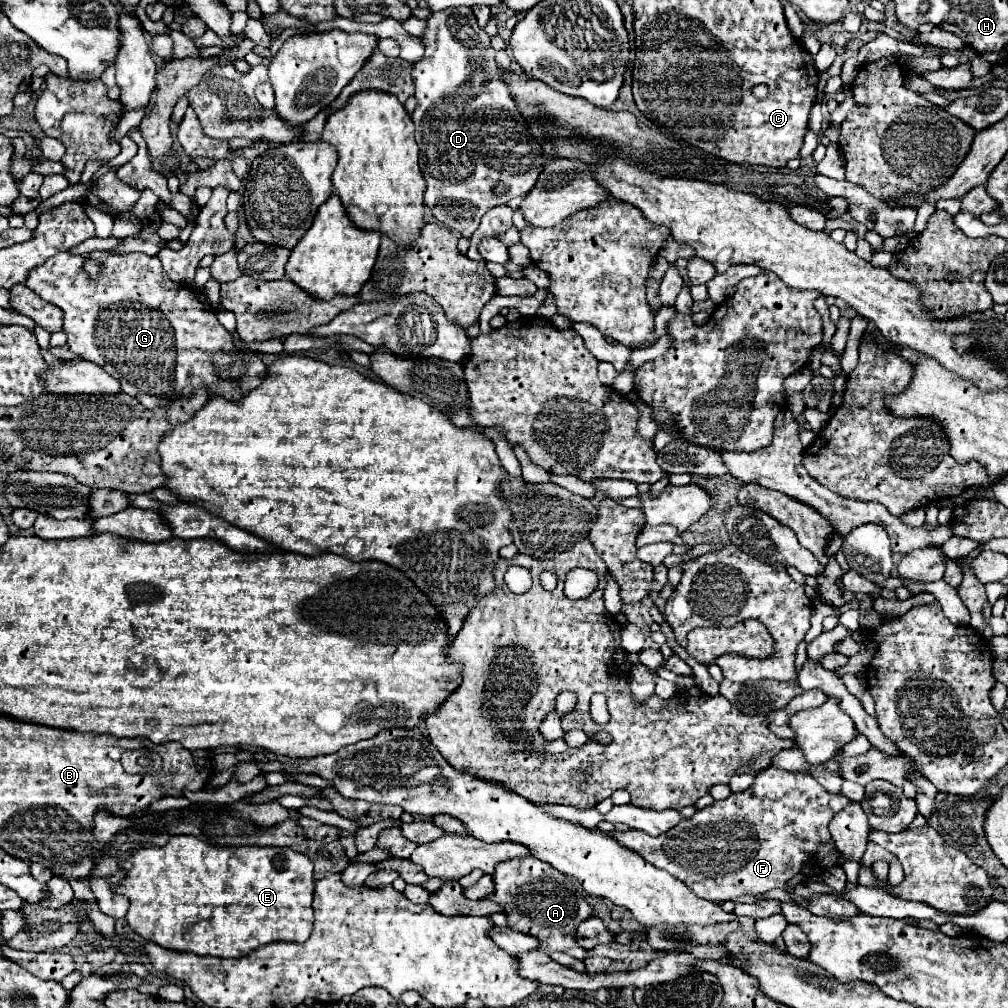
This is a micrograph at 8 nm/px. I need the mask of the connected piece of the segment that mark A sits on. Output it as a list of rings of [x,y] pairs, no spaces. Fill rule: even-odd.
[[[535,856],[513,858],[497,864],[493,880],[495,880],[495,892],[489,894],[489,898],[505,906],[509,928],[539,938],[541,950],[547,954],[565,952],[579,960],[587,958],[587,950],[575,944],[575,928],[579,926],[579,922],[591,918],[593,908],[585,902],[583,890],[575,880],[567,878],[565,882],[565,874],[561,874],[551,864]],[[559,886],[565,886],[567,890],[559,890]],[[523,888],[535,888],[535,890],[523,890]]]

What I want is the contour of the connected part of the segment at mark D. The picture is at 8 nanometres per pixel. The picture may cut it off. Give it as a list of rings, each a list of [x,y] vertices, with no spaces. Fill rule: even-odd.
[[[469,6],[433,12],[433,16],[427,20],[423,42],[423,60],[413,66],[417,98],[413,124],[415,140],[419,144],[419,164],[427,182],[423,202],[431,208],[433,216],[439,222],[443,222],[451,230],[457,230],[461,236],[471,238],[487,210],[499,204],[507,204],[511,198],[527,194],[533,188],[547,158],[525,126],[525,120],[515,108],[515,102],[511,100],[505,84],[499,80],[495,50],[491,48],[485,30],[477,26],[477,20]],[[471,56],[481,56],[481,60],[477,62]]]

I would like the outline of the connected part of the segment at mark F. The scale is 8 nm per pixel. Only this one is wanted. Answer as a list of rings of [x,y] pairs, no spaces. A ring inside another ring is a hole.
[[[769,766],[769,768],[765,768],[763,772],[757,774],[755,784],[753,784],[751,788],[747,788],[747,790],[743,790],[743,792],[735,792],[735,794],[731,794],[729,798],[725,798],[723,802],[713,802],[711,806],[699,810],[693,818],[683,820],[681,824],[677,824],[677,826],[671,828],[669,832],[665,832],[663,836],[647,836],[645,832],[639,832],[639,830],[627,830],[627,832],[613,830],[613,832],[609,832],[609,836],[611,836],[613,840],[617,840],[619,844],[623,844],[625,848],[629,848],[629,850],[641,854],[641,856],[643,856],[647,862],[651,862],[653,866],[657,866],[657,868],[669,872],[671,876],[675,876],[677,880],[681,880],[683,884],[687,884],[699,898],[705,898],[705,900],[711,900],[711,902],[719,902],[719,904],[721,904],[721,902],[725,902],[725,900],[735,900],[735,898],[745,896],[745,894],[759,896],[759,894],[765,894],[765,892],[769,892],[769,890],[774,888],[785,888],[785,886],[787,886],[787,880],[801,870],[801,864],[803,864],[803,862],[815,862],[813,856],[815,856],[815,850],[817,850],[817,846],[819,846],[821,842],[833,844],[827,826],[829,826],[831,818],[835,818],[835,812],[841,812],[841,810],[847,806],[847,802],[851,802],[851,800],[845,798],[843,794],[829,794],[821,784],[817,784],[817,780],[813,778],[811,772],[787,772],[787,770]]]

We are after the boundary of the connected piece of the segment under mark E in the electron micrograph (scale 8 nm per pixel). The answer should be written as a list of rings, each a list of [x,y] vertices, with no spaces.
[[[175,836],[171,838],[165,846],[151,846],[151,848],[141,848],[137,850],[129,860],[121,862],[121,868],[127,870],[125,880],[115,888],[115,892],[123,894],[129,898],[129,910],[127,910],[127,922],[129,926],[141,934],[147,942],[155,942],[163,948],[169,950],[179,950],[179,952],[193,952],[193,954],[207,954],[207,956],[219,956],[219,958],[243,958],[251,954],[255,948],[271,942],[297,942],[303,944],[311,930],[313,930],[313,862],[309,856],[295,852],[291,848],[275,848],[275,846],[225,846],[225,848],[215,848],[195,836]]]

